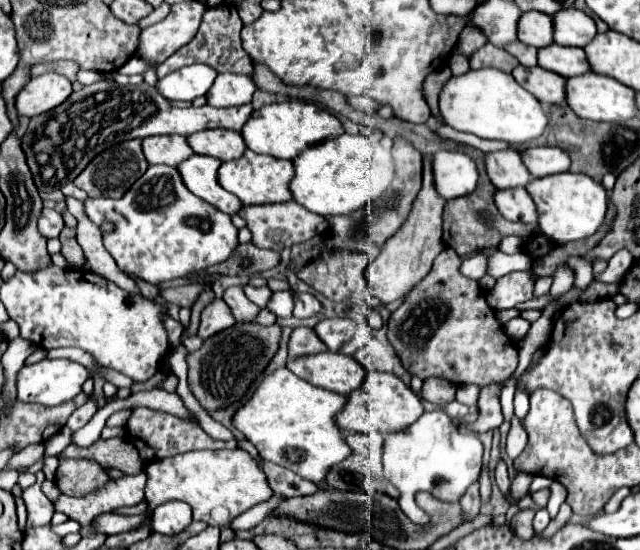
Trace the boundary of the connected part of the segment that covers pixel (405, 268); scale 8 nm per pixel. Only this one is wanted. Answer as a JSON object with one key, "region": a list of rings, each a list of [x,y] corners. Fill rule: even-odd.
{"region":[[[427,156],[427,158],[423,158],[423,188],[413,204],[413,210],[411,210],[407,222],[393,238],[389,238],[385,242],[379,256],[367,266],[367,280],[369,280],[371,294],[375,298],[379,298],[385,304],[389,304],[397,298],[403,298],[417,282],[421,282],[429,274],[433,260],[445,248],[443,240],[441,240],[443,208],[445,208],[445,200],[439,198],[439,194],[435,192],[431,164],[429,164],[429,156]]]}

